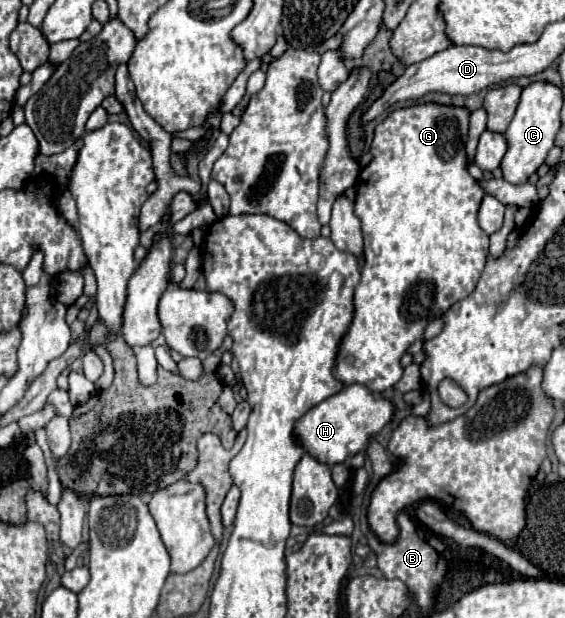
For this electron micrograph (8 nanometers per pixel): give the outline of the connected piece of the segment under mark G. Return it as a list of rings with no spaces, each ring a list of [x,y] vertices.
[[[428,103],[428,105],[414,105],[414,107],[406,107],[406,109],[398,109],[394,113],[390,113],[374,131],[374,141],[372,141],[372,163],[368,167],[362,169],[358,181],[356,181],[356,215],[362,221],[362,233],[364,233],[364,255],[366,255],[366,265],[362,267],[362,279],[360,285],[354,291],[354,317],[350,323],[350,329],[346,331],[346,337],[342,337],[340,347],[338,347],[338,355],[334,361],[334,377],[338,377],[338,381],[342,381],[344,385],[366,385],[372,393],[382,393],[386,389],[390,389],[392,385],[396,385],[396,381],[402,377],[402,365],[400,365],[400,357],[404,355],[404,351],[422,337],[426,325],[434,319],[438,319],[440,315],[446,313],[446,309],[450,309],[450,305],[454,305],[456,301],[468,297],[478,279],[480,273],[484,269],[484,261],[488,255],[488,235],[480,229],[476,213],[478,207],[482,203],[484,191],[478,185],[476,179],[472,179],[466,171],[466,139],[468,139],[468,117],[470,111],[462,109],[462,107],[448,107],[448,105],[436,105],[436,103]]]

